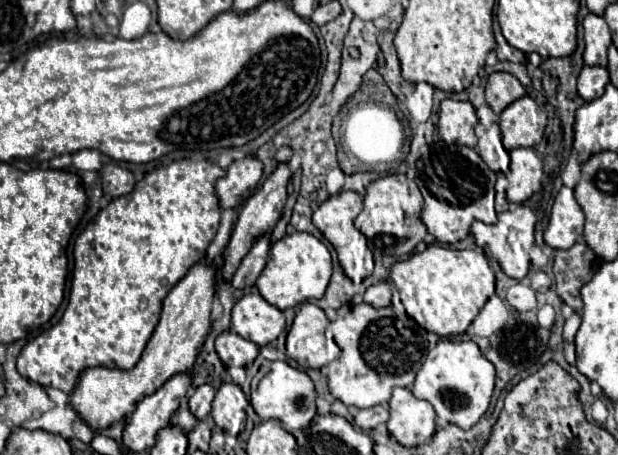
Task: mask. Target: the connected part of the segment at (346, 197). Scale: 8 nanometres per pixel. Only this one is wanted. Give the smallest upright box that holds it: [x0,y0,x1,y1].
[313,192,373,284]

